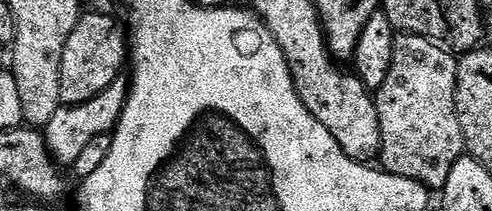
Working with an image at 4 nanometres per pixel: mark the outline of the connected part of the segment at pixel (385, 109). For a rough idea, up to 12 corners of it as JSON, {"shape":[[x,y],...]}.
{"shape":[[397,35],[374,92],[387,175],[443,190],[466,152],[457,57]]}

